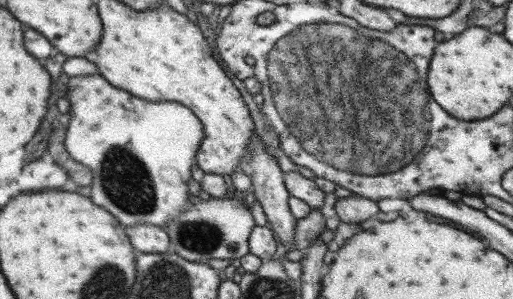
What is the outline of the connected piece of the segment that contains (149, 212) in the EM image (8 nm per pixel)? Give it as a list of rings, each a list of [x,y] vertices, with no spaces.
[[[100,73],[95,75],[89,75],[89,77],[68,77],[69,88],[63,94],[70,99],[70,125],[67,127],[67,133],[65,133],[64,145],[66,151],[72,159],[75,159],[85,167],[91,170],[93,173],[93,189],[91,189],[91,199],[95,205],[101,205],[105,207],[109,213],[113,213],[119,224],[125,227],[133,227],[140,224],[148,224],[151,226],[157,226],[161,228],[167,227],[170,222],[178,219],[187,209],[189,204],[189,187],[187,181],[191,179],[191,167],[196,164],[197,153],[201,148],[201,141],[205,137],[203,132],[203,124],[201,121],[187,108],[176,102],[149,102],[125,91],[116,89],[111,86]]]

